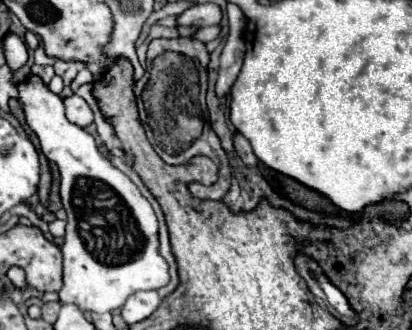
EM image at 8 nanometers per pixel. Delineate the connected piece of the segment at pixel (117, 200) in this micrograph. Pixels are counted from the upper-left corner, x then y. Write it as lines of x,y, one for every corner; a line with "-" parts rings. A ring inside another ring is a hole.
34,73
18,83
18,97
26,115
26,123
38,135
42,153
60,169
60,199
68,213
66,235
62,245
64,255
64,287
60,289
60,303
74,303
84,311
106,313
120,309
128,295
142,289
158,289
168,283
168,263
158,255
158,221
152,205
142,197
138,187
98,151
96,141
82,127
70,123
64,115
62,99
48,89
48,85

